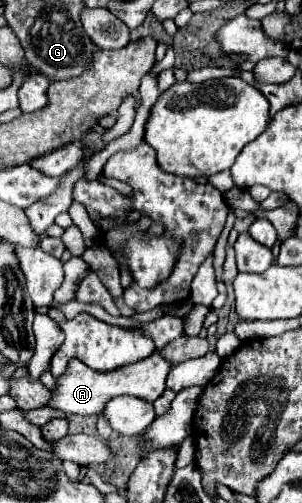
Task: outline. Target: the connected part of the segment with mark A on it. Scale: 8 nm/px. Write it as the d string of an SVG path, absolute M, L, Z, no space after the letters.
M158 351L146 357L142 363L134 363L130 367L120 367L118 371L108 371L106 375L98 375L98 371L90 371L78 359L70 361L70 367L62 379L58 379L58 389L52 393L50 405L58 407L66 415L100 415L104 405L118 395L132 395L146 401L156 401L166 391L166 377L172 369L168 359L162 359Z

